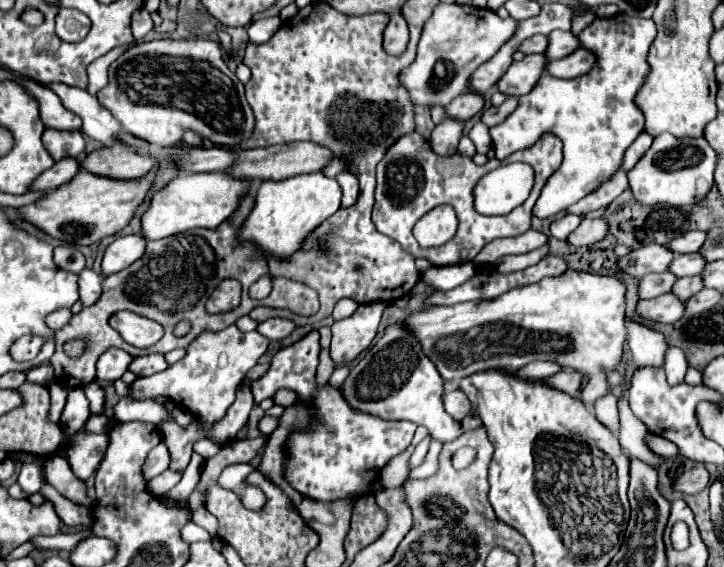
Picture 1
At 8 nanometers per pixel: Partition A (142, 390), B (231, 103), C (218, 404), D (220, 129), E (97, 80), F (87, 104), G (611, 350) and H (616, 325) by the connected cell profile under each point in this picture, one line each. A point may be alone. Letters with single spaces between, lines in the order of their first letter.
A C
B D
E
F
G H

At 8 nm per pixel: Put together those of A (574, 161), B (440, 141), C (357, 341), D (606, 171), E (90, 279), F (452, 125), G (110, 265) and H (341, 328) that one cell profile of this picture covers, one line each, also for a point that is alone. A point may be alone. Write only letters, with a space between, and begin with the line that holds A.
A D
B F
C H
E
G

